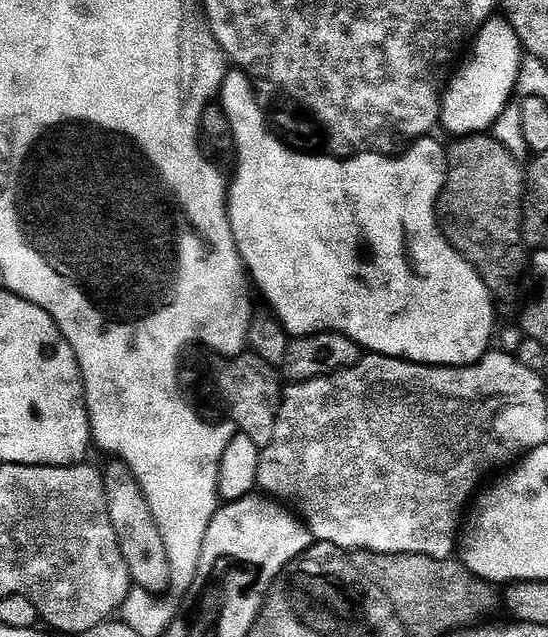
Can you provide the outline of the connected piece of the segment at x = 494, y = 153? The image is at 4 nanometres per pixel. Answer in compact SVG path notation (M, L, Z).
M478 134L475 136L467 136L456 141L454 148L450 147L447 152L449 162L449 174L445 177L445 189L441 192L441 197L437 199L437 219L441 226L441 233L445 236L445 241L460 254L460 256L471 265L479 274L479 278L483 278L483 282L488 286L489 291L493 293L498 301L509 300L517 292L517 287L521 284L521 275L524 277L527 272L527 252L525 256L525 248L521 245L521 196L526 195L525 191L525 168L522 161L516 160L510 152L504 148L498 140L494 140L492 135Z

